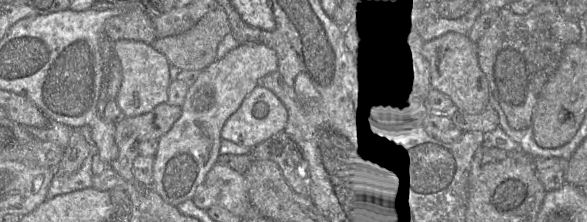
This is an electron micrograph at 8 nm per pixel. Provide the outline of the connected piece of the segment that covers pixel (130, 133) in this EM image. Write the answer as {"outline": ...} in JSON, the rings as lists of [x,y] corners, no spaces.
{"outline":[[[161,103],[152,111],[134,117],[124,117],[115,124],[115,142],[118,157],[109,164],[127,182],[144,186],[133,175],[133,162],[139,155],[139,146],[147,140],[159,140],[180,118],[181,107]]]}

